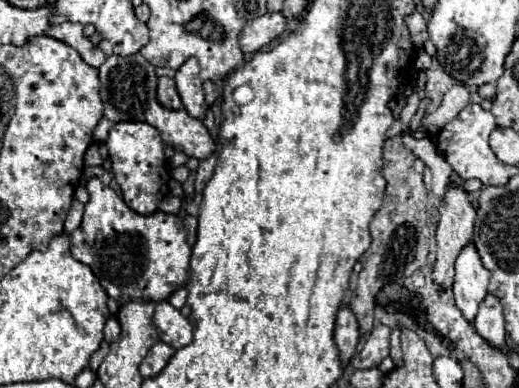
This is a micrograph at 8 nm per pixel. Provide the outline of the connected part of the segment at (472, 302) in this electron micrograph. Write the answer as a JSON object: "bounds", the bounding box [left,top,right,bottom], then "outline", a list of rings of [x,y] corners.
{"bounds":[453,241,489,321],"outline":[[[469,241],[469,245],[461,249],[455,261],[455,283],[453,283],[455,303],[469,321],[475,319],[479,303],[487,295],[487,285],[489,285],[489,269],[481,265],[481,257],[475,245],[473,241]]]}

